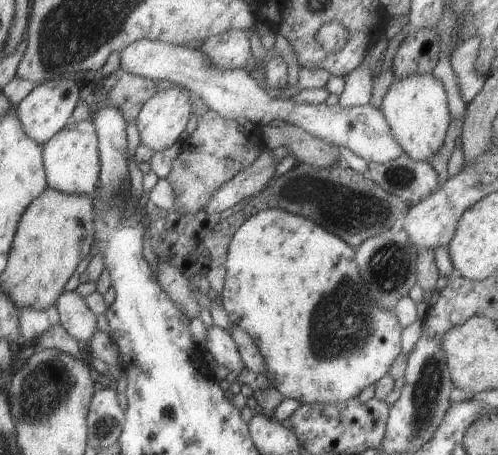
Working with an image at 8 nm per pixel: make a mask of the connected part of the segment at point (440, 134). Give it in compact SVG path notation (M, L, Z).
M431 72L395 78L382 98L380 111L400 149L416 161L432 161L451 125L446 92L441 80Z

